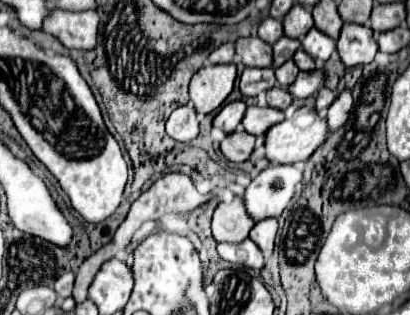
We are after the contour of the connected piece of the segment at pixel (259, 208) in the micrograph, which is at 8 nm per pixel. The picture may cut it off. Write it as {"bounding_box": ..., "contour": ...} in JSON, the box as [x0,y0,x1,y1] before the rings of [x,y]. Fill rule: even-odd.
{"bounding_box":[245,166,303,222],"contour":[[[275,166],[265,168],[245,190],[245,208],[253,222],[261,222],[267,218],[279,218],[291,198],[295,196],[295,186],[301,182],[303,172],[295,166],[283,166],[283,170],[275,170]]]}

